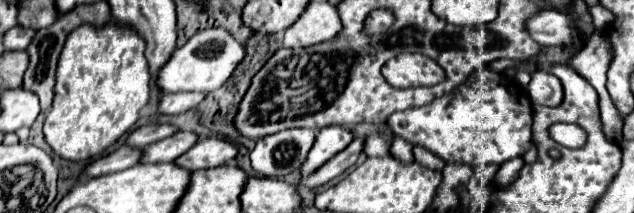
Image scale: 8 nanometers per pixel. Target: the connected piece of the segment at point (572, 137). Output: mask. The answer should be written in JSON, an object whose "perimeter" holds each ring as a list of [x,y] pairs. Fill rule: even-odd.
{"perimeter":[[[556,123],[549,128],[553,140],[568,148],[580,148],[586,143],[586,132],[576,124]]]}

